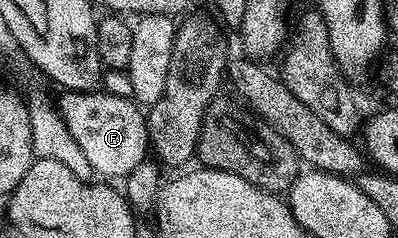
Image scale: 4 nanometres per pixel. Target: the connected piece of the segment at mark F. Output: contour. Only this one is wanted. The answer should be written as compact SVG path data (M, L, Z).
M100 90L64 91L58 99L60 115L66 121L66 129L70 129L70 137L78 141L97 176L127 177L149 158L148 121L145 112L127 94L111 95Z

